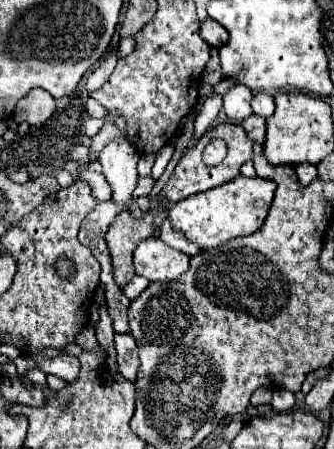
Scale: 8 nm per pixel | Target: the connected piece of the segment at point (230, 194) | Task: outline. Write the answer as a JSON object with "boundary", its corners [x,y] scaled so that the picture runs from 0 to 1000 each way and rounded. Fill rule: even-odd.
{"boundary":[[[710,392],[704,401],[668,414],[572,437],[566,445],[548,445],[542,454],[518,454],[506,468],[506,490],[524,512],[548,517],[602,557],[626,557],[686,539],[692,530],[746,526],[769,517],[799,486],[805,459],[817,450],[817,432],[823,432],[817,401]]]}

